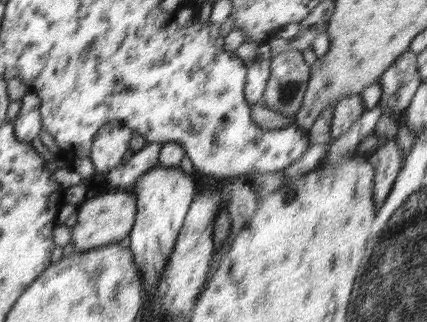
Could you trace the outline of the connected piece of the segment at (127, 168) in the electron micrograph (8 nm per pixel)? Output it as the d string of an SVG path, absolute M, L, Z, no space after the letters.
M148 143L143 149L134 152L127 163L121 163L107 175L104 175L105 179L111 186L118 188L125 188L128 185L133 186L143 174L147 173L147 170L157 166L161 146L160 143Z

